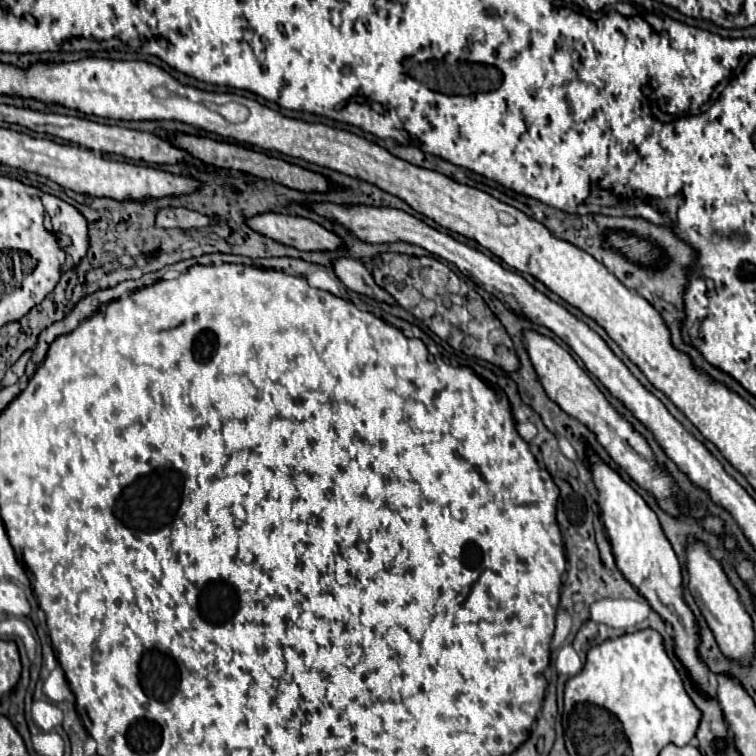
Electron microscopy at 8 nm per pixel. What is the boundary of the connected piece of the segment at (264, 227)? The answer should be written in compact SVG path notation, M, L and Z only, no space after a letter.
M261 213L247 219L247 225L263 237L301 251L333 251L341 245L341 239L335 233L305 217Z

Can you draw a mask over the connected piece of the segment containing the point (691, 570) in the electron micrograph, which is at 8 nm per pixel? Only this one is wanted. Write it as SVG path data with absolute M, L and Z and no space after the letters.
M691 541L685 547L685 565L687 565L687 573L689 573L689 591L701 611L701 615L705 617L709 629L713 631L721 651L731 657L741 661L743 665L749 665L749 661L753 659L753 623L751 623L751 615L747 613L747 609L743 607L737 589L731 585L727 573L723 571L719 559L715 559L709 551L709 547L703 541Z

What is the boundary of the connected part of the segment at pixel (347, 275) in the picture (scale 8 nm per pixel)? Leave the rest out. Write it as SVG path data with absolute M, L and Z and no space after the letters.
M339 257L331 263L331 267L335 275L341 279L341 283L345 283L345 287L357 293L365 293L377 301L395 303L395 299L389 293L383 293L383 289L379 289L375 281L371 281L371 273L367 273L367 267L363 263L349 257Z

